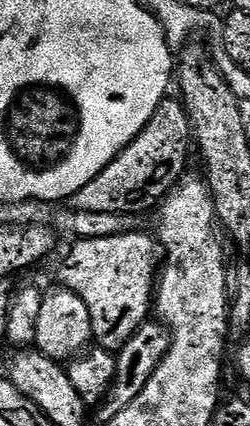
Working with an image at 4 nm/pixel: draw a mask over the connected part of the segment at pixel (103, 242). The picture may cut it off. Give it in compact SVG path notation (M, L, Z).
M144 231L111 238L78 239L61 268L60 283L70 288L91 310L91 326L96 347L114 354L131 339L151 316L155 277L159 268L159 248Z

